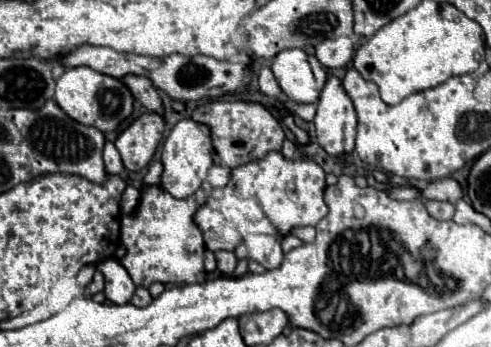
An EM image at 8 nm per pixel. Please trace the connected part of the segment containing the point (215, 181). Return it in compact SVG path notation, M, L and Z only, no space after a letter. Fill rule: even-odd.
M212 165L206 179L212 187L224 187L230 181L230 169L224 165Z

